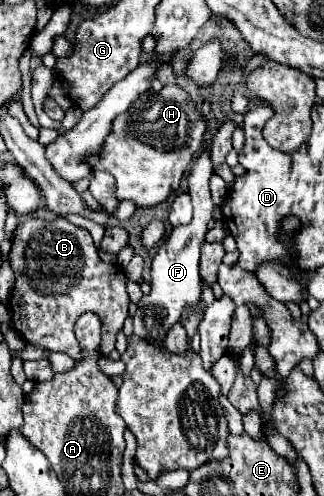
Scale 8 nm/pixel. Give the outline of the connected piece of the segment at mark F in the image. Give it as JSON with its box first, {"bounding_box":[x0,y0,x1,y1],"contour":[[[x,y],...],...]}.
{"bounding_box":[133,149,213,341],"contour":[[[205,149],[197,157],[187,177],[189,195],[193,201],[193,219],[189,225],[173,227],[171,235],[159,245],[159,251],[153,257],[153,265],[151,265],[151,293],[137,303],[137,311],[133,315],[135,335],[143,337],[145,341],[163,341],[171,325],[179,321],[183,307],[187,303],[197,303],[201,297],[203,279],[199,275],[199,249],[201,249],[201,243],[205,241],[207,223],[213,217],[213,201],[211,201],[211,191],[209,191],[211,175],[213,175],[211,157],[209,157],[209,151]]]}

